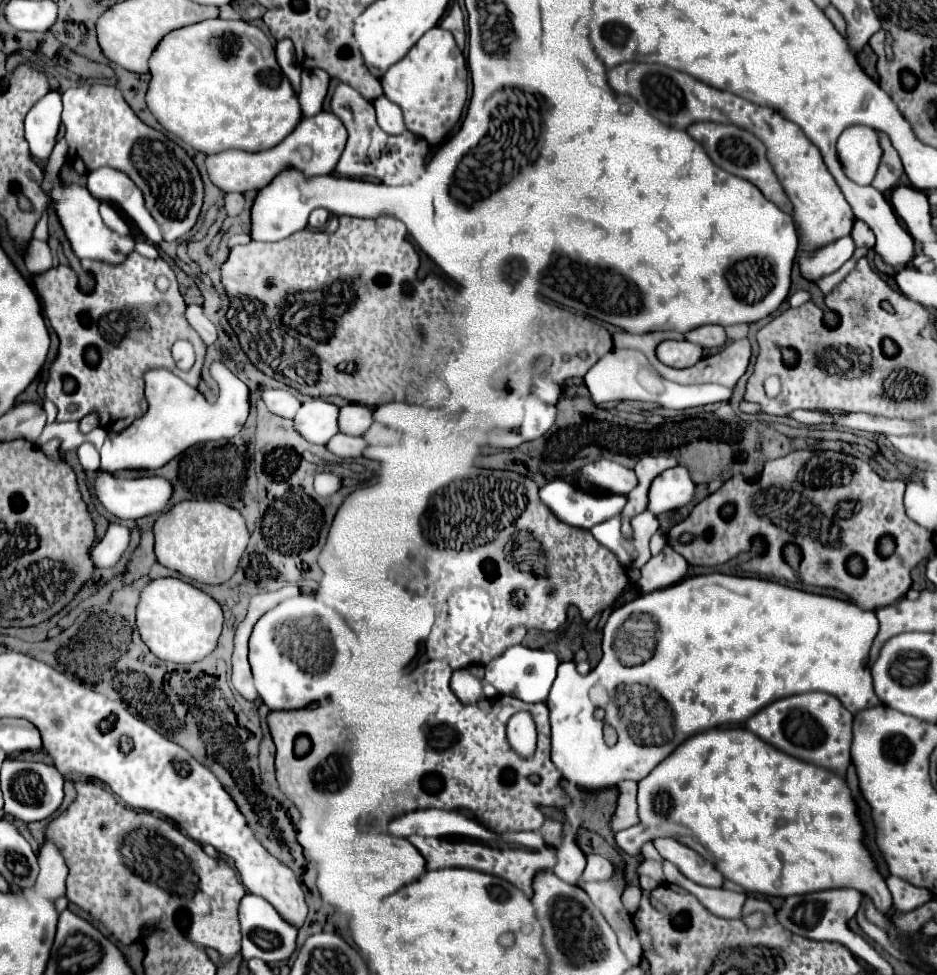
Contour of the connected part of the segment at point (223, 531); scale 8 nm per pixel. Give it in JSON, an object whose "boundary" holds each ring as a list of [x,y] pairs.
{"boundary":[[[182,501],[154,523],[154,537],[154,551],[164,567],[174,569],[198,583],[220,585],[236,573],[236,565],[240,563],[244,549],[248,547],[250,531],[240,511],[224,503]]]}

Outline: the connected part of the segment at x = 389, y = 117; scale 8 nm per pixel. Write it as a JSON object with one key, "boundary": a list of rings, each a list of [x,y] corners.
{"boundary":[[[381,96],[373,101],[376,110],[377,122],[386,133],[400,135],[406,131],[404,121],[402,121],[402,111],[396,103],[392,103],[385,96]]]}

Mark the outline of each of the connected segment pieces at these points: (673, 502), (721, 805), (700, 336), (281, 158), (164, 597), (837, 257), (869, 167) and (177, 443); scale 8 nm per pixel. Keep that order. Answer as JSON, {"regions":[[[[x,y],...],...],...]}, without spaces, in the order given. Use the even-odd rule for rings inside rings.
{"regions":[[[[682,465],[672,467],[672,469],[660,473],[652,481],[648,509],[656,515],[682,509],[692,501],[694,491],[696,491],[696,485],[690,479],[688,469]]],[[[710,729],[684,741],[672,757],[664,759],[638,783],[638,815],[638,825],[614,835],[616,845],[628,855],[640,855],[646,841],[674,837],[712,861],[726,879],[742,885],[750,893],[790,897],[850,887],[870,897],[880,913],[886,913],[892,905],[886,879],[882,873],[878,875],[872,853],[864,845],[864,827],[846,779],[824,767],[790,757],[746,729]],[[792,789],[804,791],[806,797],[802,797],[802,803],[790,797],[788,791]],[[780,793],[788,795],[786,803],[790,809],[784,809],[786,805],[780,801]],[[784,811],[790,811],[792,817],[784,815]]],[[[702,325],[688,331],[686,339],[704,347],[722,347],[726,343],[726,331],[720,325]]],[[[322,111],[314,117],[304,117],[300,125],[276,147],[260,153],[248,153],[248,151],[222,151],[216,155],[210,155],[206,159],[206,169],[216,187],[222,191],[258,191],[264,185],[268,185],[278,173],[286,169],[296,169],[304,173],[304,177],[318,177],[318,175],[330,175],[340,159],[340,153],[346,145],[346,129],[342,121],[328,111]]],[[[168,577],[154,579],[144,587],[136,609],[136,625],[142,641],[162,661],[196,663],[216,649],[224,625],[224,615],[220,603],[208,593],[182,579]]],[[[844,237],[844,239],[836,239],[820,249],[814,249],[810,253],[804,253],[802,249],[798,249],[796,253],[796,261],[800,265],[800,273],[804,279],[808,281],[816,281],[822,279],[830,273],[834,273],[836,269],[840,269],[854,253],[854,241],[852,237]]],[[[852,125],[838,139],[838,159],[844,173],[858,185],[870,185],[880,165],[880,141],[872,127]]],[[[152,369],[146,373],[148,413],[136,419],[120,433],[110,433],[100,449],[100,471],[116,473],[124,469],[160,469],[188,447],[232,439],[248,419],[250,403],[248,389],[222,389],[216,405],[208,403],[204,395],[174,375],[170,369]]]]}

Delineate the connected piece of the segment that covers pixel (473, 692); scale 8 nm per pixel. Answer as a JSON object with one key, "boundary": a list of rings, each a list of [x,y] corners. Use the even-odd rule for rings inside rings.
{"boundary":[[[458,669],[454,671],[452,675],[452,691],[460,697],[460,701],[464,703],[472,703],[472,701],[478,701],[482,699],[482,687],[480,687],[480,681],[470,675],[466,669]]]}

